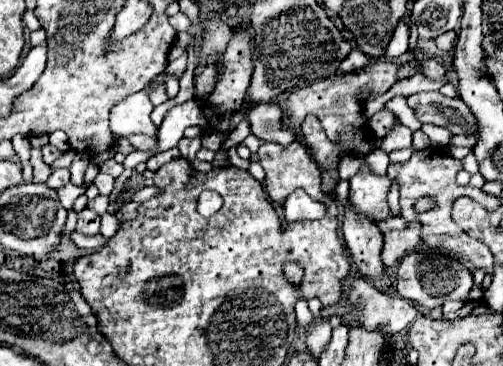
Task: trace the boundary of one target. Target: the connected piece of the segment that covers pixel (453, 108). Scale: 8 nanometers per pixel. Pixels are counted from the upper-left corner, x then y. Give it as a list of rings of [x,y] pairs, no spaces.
[[[438,91],[416,93],[408,97],[408,105],[422,123],[444,127],[454,135],[478,135],[476,117],[460,97],[448,99]]]

